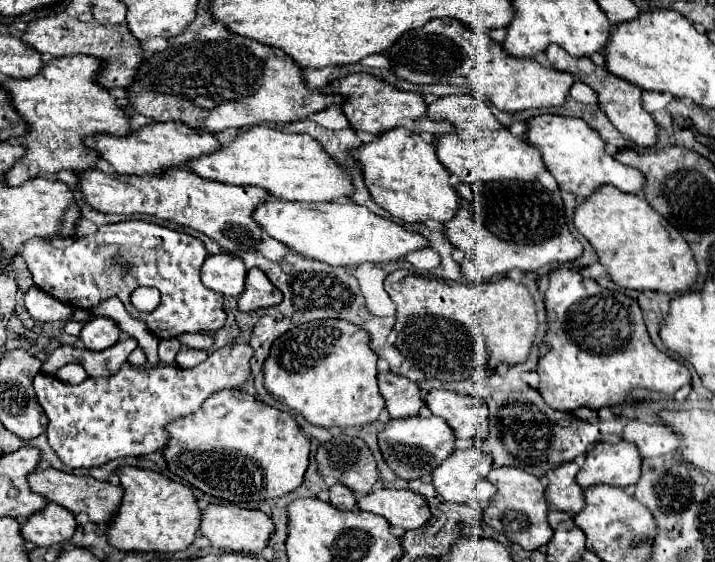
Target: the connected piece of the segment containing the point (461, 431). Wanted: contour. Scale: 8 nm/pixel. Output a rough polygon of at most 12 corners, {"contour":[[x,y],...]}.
{"contour":[[431,390],[425,406],[461,440],[487,438],[487,404]]}

